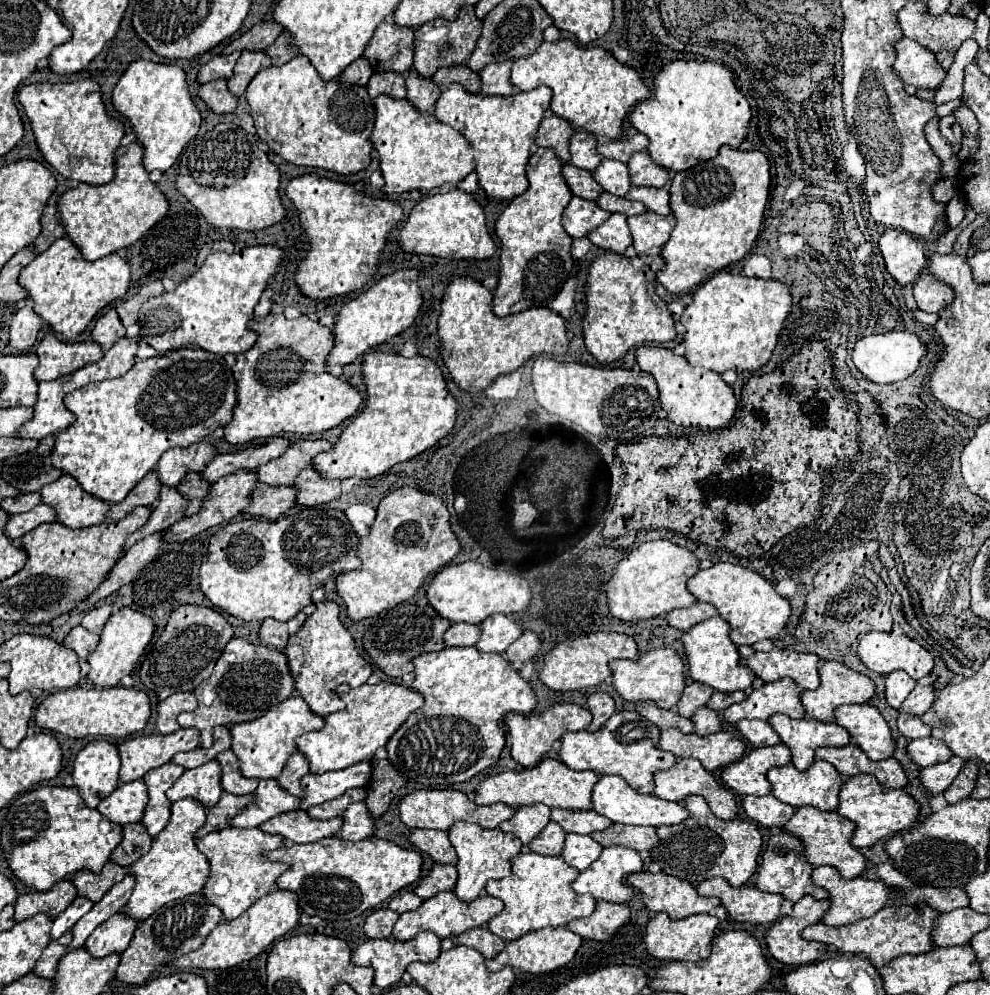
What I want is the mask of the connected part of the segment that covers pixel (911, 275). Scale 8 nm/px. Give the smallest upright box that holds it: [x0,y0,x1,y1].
[879,230,927,284]

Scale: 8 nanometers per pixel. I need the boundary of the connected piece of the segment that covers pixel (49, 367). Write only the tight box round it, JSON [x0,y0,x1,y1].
[35,332,103,380]

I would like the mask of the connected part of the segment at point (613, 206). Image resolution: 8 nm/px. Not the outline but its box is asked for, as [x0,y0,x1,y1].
[597,192,647,216]

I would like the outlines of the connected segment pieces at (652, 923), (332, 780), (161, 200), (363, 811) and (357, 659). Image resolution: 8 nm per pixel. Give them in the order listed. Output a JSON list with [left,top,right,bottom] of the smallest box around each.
[[645,912,719,962],[301,760,373,810],[59,142,169,260],[341,802,373,840],[285,602,371,716]]

